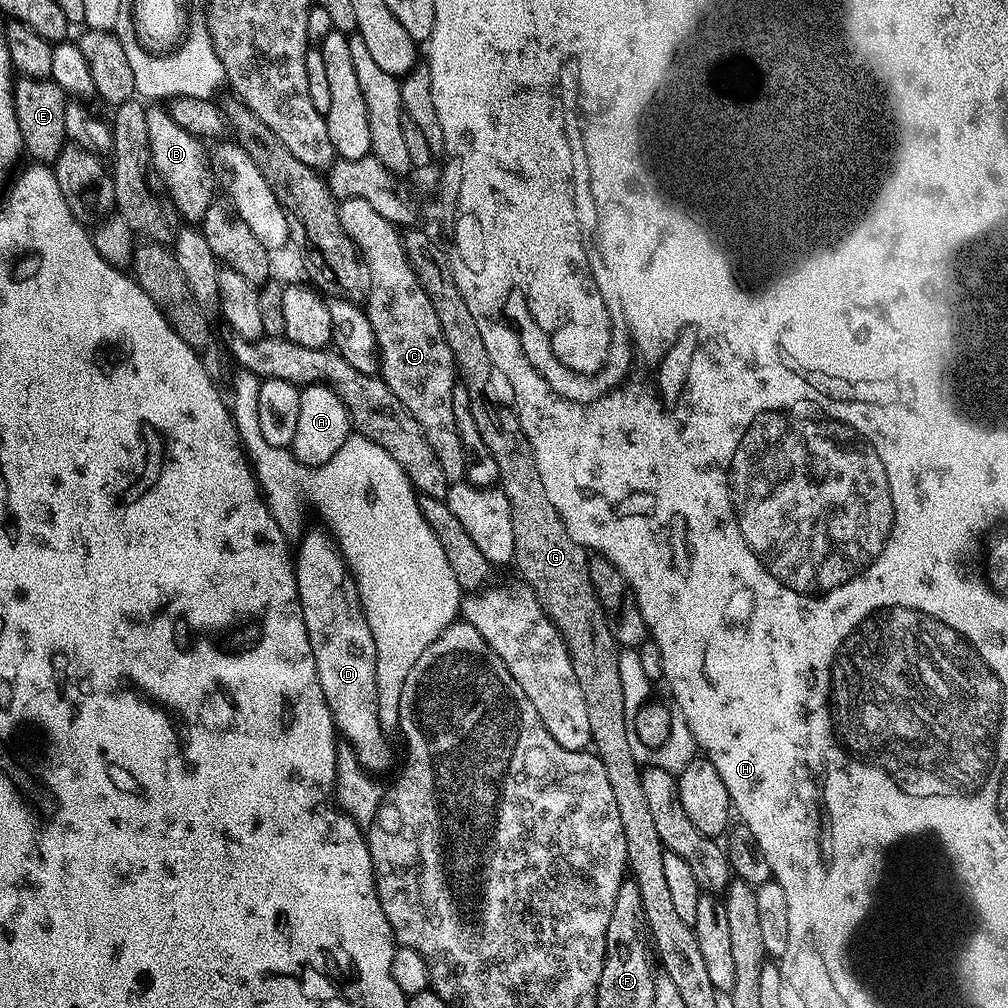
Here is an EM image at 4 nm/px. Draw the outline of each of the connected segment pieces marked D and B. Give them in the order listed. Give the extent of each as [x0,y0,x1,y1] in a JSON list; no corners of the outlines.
[[294,527,392,774],[146,106,218,222]]

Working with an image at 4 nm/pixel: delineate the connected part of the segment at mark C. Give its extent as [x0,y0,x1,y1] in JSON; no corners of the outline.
[336,198,466,484]

